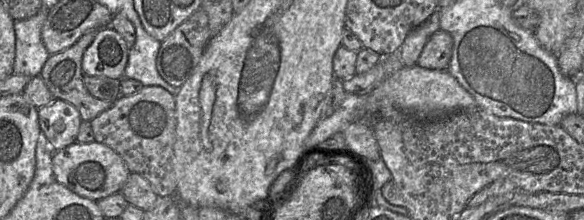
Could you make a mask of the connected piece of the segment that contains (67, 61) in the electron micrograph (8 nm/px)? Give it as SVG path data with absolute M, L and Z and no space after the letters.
M89 31L81 36L73 45L61 52L52 54L46 60L40 77L56 100L62 100L73 105L84 122L91 122L113 103L94 98L85 88L83 83L82 57L87 47L92 43L96 31Z

